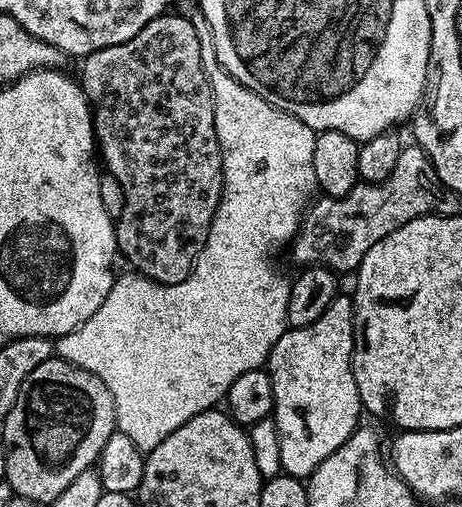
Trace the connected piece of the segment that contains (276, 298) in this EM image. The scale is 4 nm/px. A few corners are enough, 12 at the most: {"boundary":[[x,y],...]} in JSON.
{"boundary":[[201,57],[223,186],[191,274],[55,340],[146,454],[266,367],[317,133]]}

